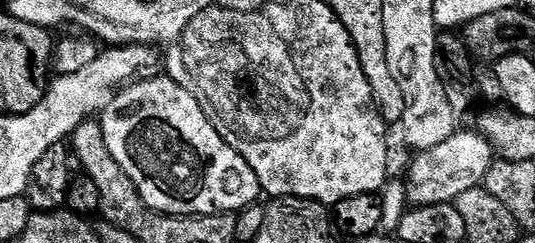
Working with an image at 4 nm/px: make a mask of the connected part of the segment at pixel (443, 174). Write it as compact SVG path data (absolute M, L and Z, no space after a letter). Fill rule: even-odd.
M459 129L446 141L440 141L440 145L417 152L413 157L415 159L410 163L410 172L404 175L404 182L406 198L416 207L454 203L460 193L468 193L468 189L479 186L485 180L490 166L496 161L490 143L474 129Z

